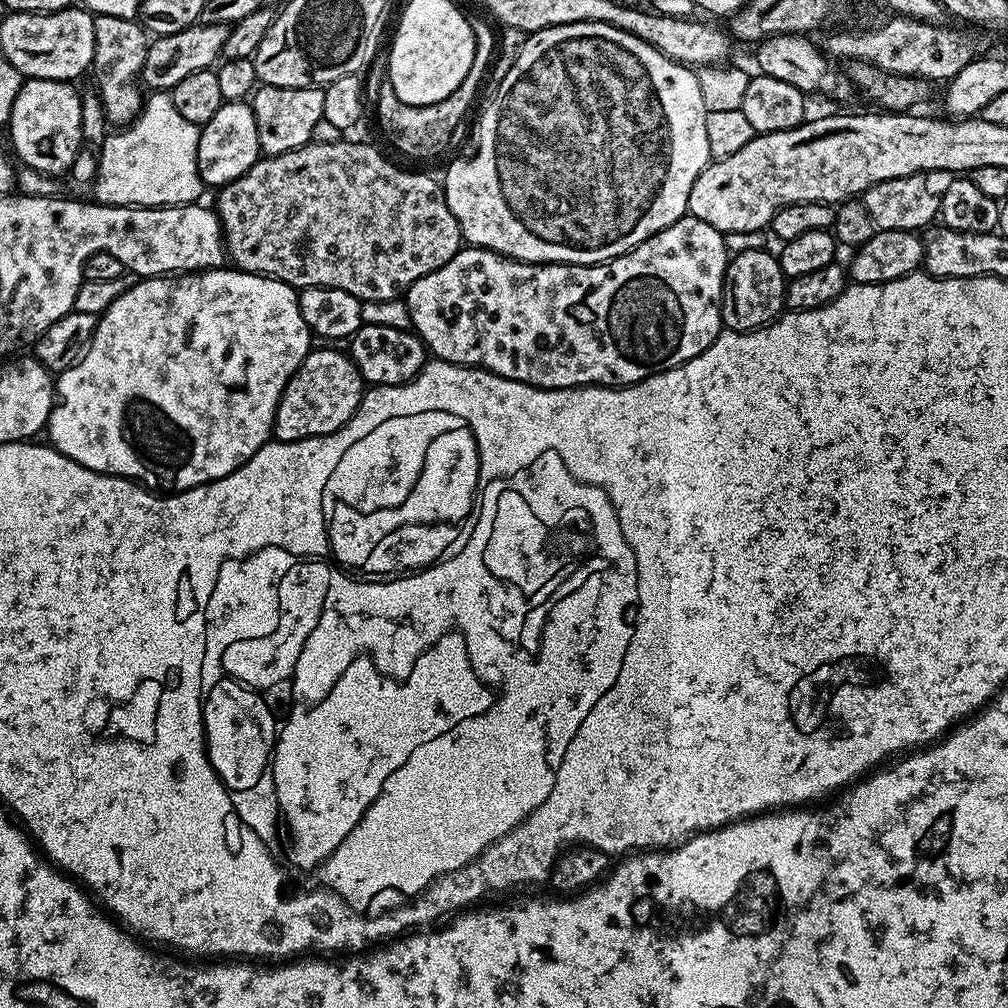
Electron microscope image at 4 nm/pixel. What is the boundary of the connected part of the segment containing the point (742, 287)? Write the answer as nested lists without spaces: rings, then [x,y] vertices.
[[[763,248],[737,252],[724,272],[724,293],[720,299],[720,323],[733,332],[755,332],[772,323],[785,311],[786,277],[779,259]]]

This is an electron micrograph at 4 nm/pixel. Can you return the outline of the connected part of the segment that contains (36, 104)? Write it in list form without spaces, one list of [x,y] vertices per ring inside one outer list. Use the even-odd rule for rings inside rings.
[[[29,80],[21,83],[18,94],[14,98],[12,113],[6,125],[6,131],[12,135],[12,148],[16,151],[15,159],[23,167],[33,168],[35,172],[43,172],[49,178],[59,177],[59,172],[67,173],[74,158],[82,149],[82,106],[81,93],[75,92],[73,85],[67,80]]]

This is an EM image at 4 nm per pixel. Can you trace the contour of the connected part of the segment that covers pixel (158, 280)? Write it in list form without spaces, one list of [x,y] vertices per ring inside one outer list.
[[[232,266],[209,268],[207,272],[141,278],[136,286],[114,298],[99,314],[92,341],[83,358],[55,377],[54,399],[46,425],[47,439],[51,447],[57,448],[66,458],[90,470],[104,472],[107,476],[125,476],[160,494],[185,492],[212,480],[226,478],[241,468],[263,444],[269,443],[276,422],[276,407],[284,387],[308,357],[310,346],[311,335],[302,318],[297,289],[286,282],[271,276],[257,276],[255,272],[241,272]]]

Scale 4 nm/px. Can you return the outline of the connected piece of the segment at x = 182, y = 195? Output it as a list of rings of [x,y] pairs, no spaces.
[[[156,90],[143,101],[139,116],[127,126],[113,131],[99,149],[99,168],[90,188],[95,203],[117,204],[123,208],[163,208],[173,204],[191,204],[199,201],[202,181],[198,170],[198,138],[200,128],[186,122],[178,110],[174,110],[171,95],[164,90]]]

